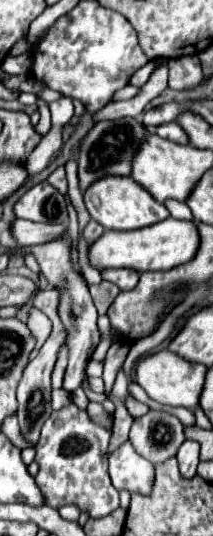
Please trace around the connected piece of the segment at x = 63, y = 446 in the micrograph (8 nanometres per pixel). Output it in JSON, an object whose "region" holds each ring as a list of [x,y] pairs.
{"region":[[[68,405],[60,411],[54,411],[40,433],[36,443],[36,483],[44,497],[44,505],[60,509],[62,505],[76,505],[80,511],[88,513],[90,519],[106,517],[118,507],[118,491],[110,485],[106,469],[110,433],[106,429],[88,421],[86,411],[80,411],[76,405]]]}

